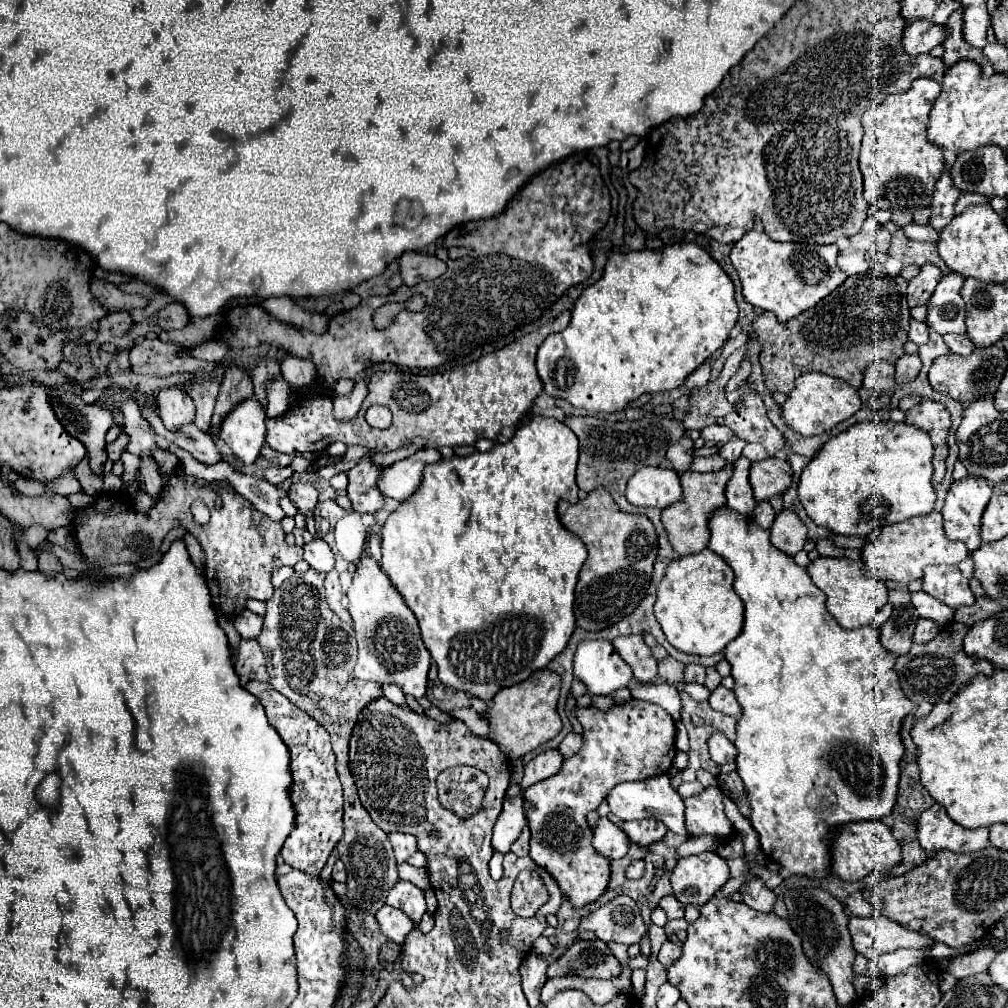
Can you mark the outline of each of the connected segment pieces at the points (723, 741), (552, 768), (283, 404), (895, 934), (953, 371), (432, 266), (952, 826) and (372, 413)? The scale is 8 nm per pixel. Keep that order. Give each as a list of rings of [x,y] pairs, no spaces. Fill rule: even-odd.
[[[713,731],[711,737],[709,737],[709,741],[707,741],[707,745],[709,745],[709,755],[711,755],[711,759],[717,765],[727,763],[727,761],[731,761],[731,759],[737,757],[735,745],[721,731]]]
[[[547,749],[547,751],[539,753],[535,759],[531,759],[525,765],[525,775],[521,781],[523,789],[527,789],[529,785],[533,785],[537,781],[543,781],[543,779],[555,775],[561,769],[561,763],[563,763],[563,755],[557,749]]]
[[[279,379],[269,389],[269,403],[267,403],[267,417],[279,417],[287,411],[287,399],[289,399],[289,383],[285,379]]]
[[[877,915],[871,919],[851,917],[849,931],[853,937],[853,945],[865,947],[863,951],[857,951],[857,953],[867,955],[871,961],[877,961],[881,953],[889,953],[899,947],[927,949],[933,945],[931,937],[923,937],[919,933],[907,931],[883,915]]]
[[[991,345],[987,349],[975,349],[971,355],[963,357],[963,355],[941,355],[939,359],[933,361],[931,369],[929,369],[929,383],[935,391],[941,391],[961,403],[969,403],[975,401],[977,397],[985,397],[985,395],[995,395],[1003,375],[1007,369],[1007,355],[1003,347]]]
[[[425,251],[403,253],[399,257],[399,267],[401,267],[401,277],[403,277],[407,287],[413,287],[421,281],[437,279],[439,275],[445,273],[445,263],[441,259],[437,259],[435,255],[429,255]]]
[[[933,803],[921,813],[919,821],[919,843],[925,851],[949,849],[953,853],[979,851],[989,845],[989,829],[963,829],[959,823],[951,821],[943,805]]]
[[[373,405],[367,409],[365,413],[365,419],[373,425],[373,427],[381,427],[383,423],[391,423],[391,411],[387,407],[379,407],[379,405]]]

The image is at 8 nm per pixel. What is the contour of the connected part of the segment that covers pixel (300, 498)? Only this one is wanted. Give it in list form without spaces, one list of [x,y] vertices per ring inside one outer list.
[[[293,483],[287,495],[303,515],[313,515],[313,509],[317,505],[317,489],[311,483]]]

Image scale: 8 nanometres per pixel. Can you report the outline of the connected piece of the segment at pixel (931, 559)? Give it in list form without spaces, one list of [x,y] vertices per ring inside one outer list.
[[[933,511],[927,517],[913,517],[913,519],[877,529],[867,537],[863,557],[865,557],[865,571],[869,577],[881,579],[881,581],[891,579],[891,581],[909,583],[913,579],[923,577],[923,569],[927,565],[939,565],[939,563],[957,565],[969,557],[969,551],[961,541],[947,539],[947,535],[943,533],[941,515]]]

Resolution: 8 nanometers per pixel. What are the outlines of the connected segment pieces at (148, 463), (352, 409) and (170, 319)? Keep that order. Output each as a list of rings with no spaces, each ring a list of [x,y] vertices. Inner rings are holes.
[[[143,457],[141,459],[141,479],[139,479],[139,487],[151,495],[151,497],[159,497],[163,491],[163,483],[161,483],[161,475],[157,471],[157,463],[153,461],[153,457]]]
[[[357,381],[355,389],[351,395],[347,397],[333,397],[333,417],[337,421],[351,421],[357,417],[361,403],[365,401],[367,395],[367,383],[365,381]]]
[[[169,303],[159,311],[161,329],[181,329],[189,321],[189,313],[181,303]]]

